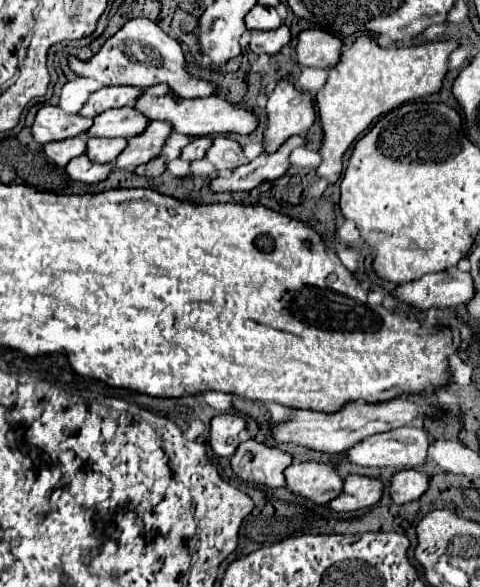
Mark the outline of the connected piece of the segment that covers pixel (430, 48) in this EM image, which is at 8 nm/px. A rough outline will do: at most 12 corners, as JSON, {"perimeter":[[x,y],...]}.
{"perimeter":[[361,35],[317,93],[319,177],[381,115],[437,93],[457,39]]}

